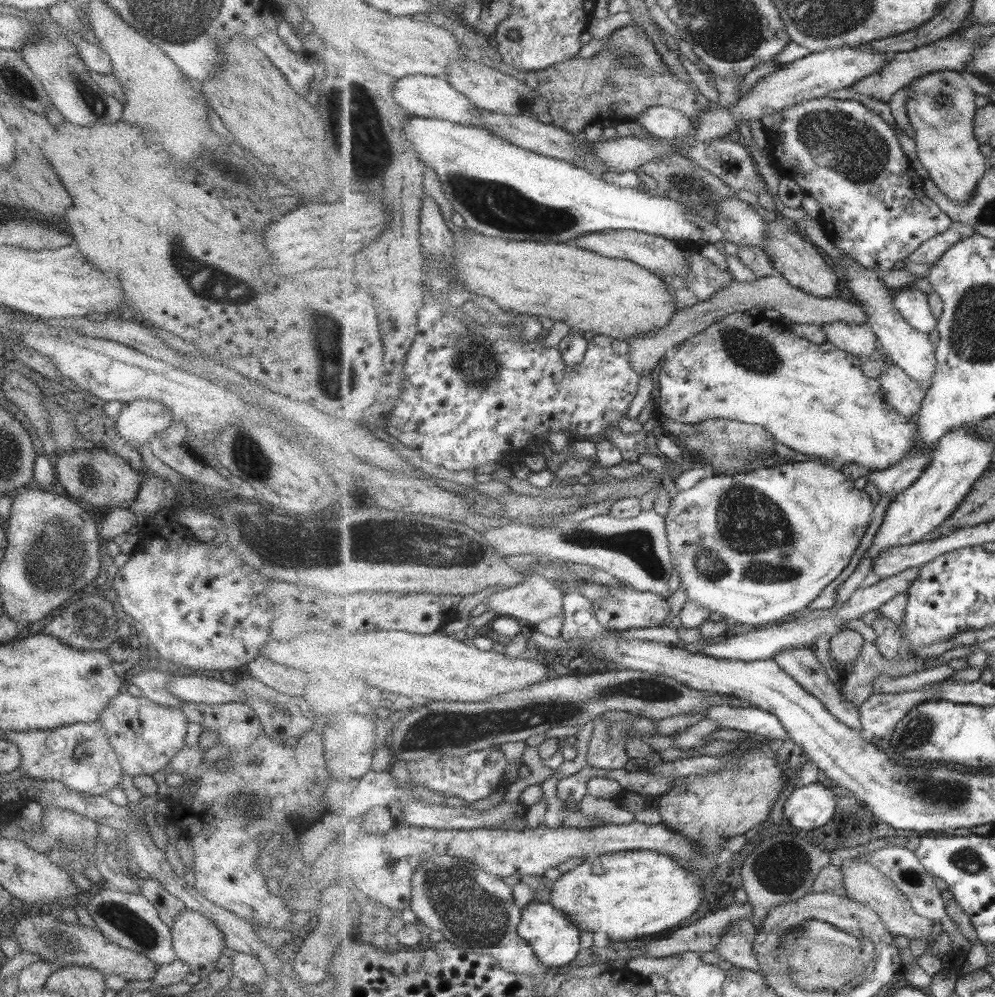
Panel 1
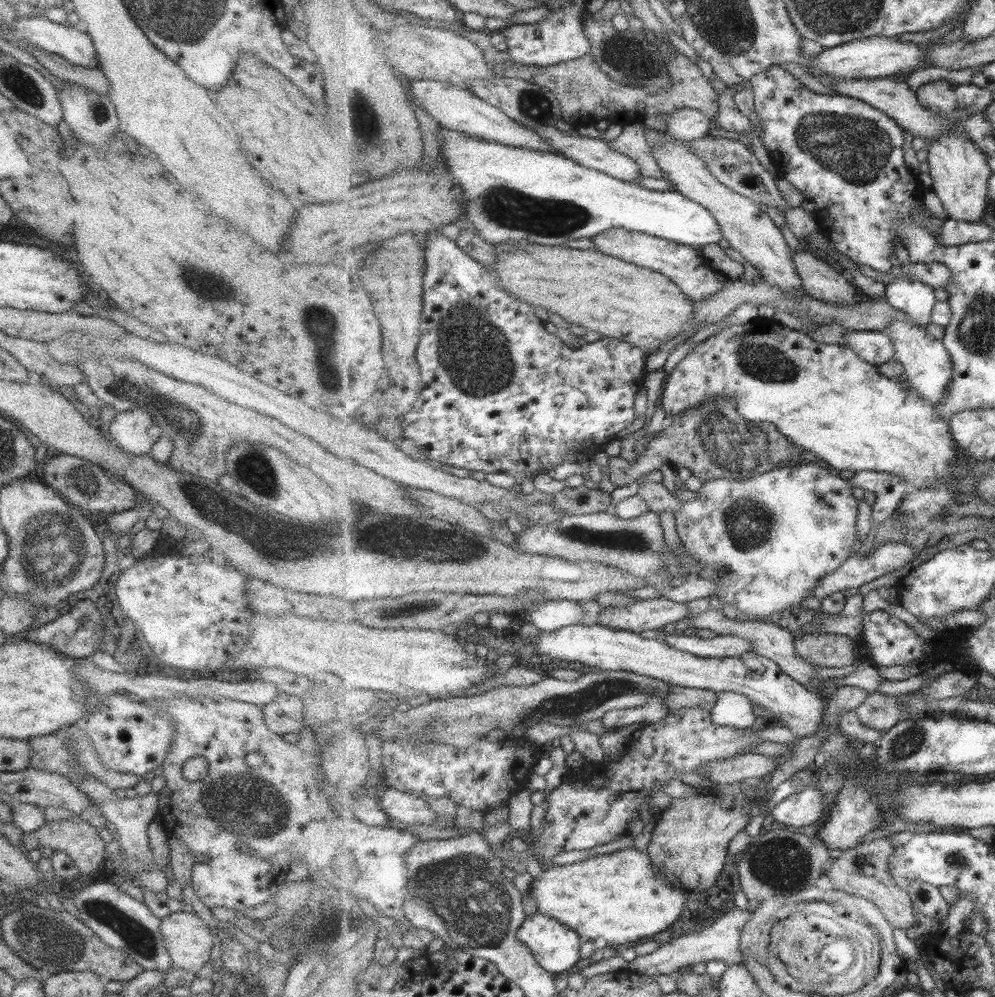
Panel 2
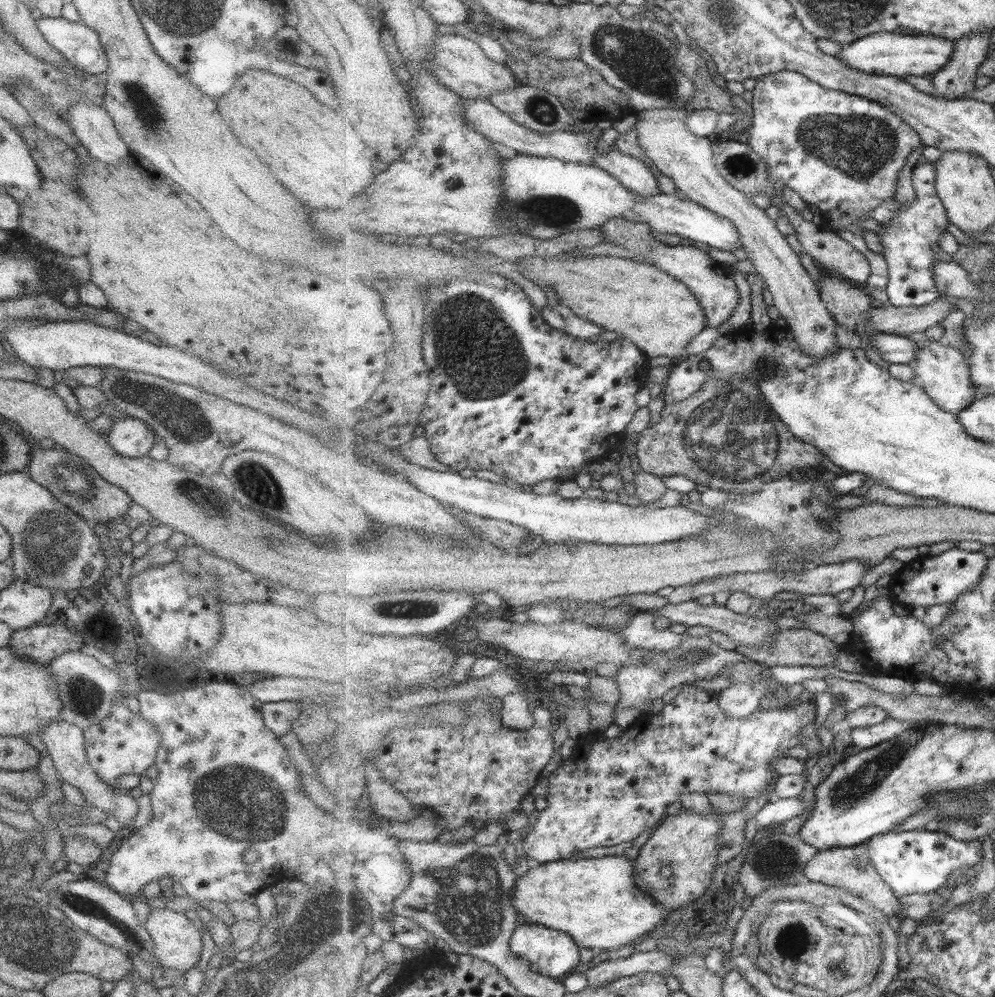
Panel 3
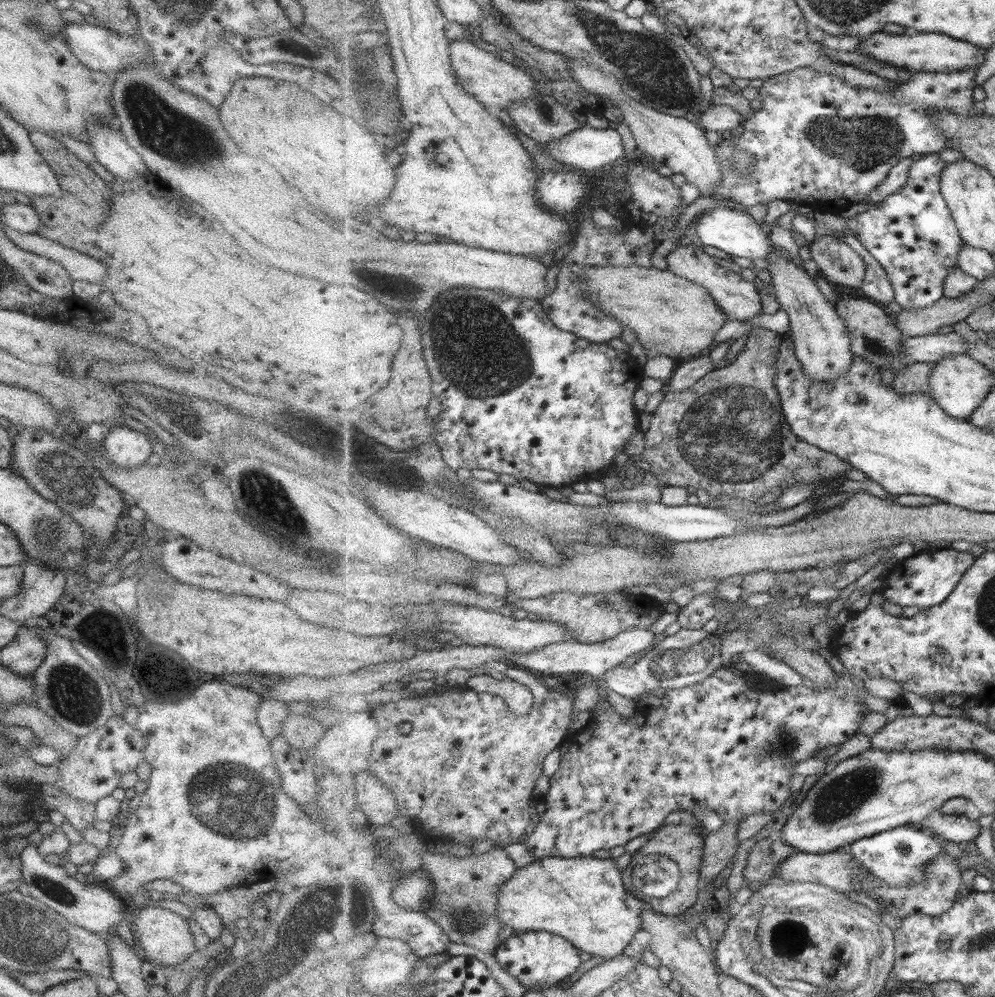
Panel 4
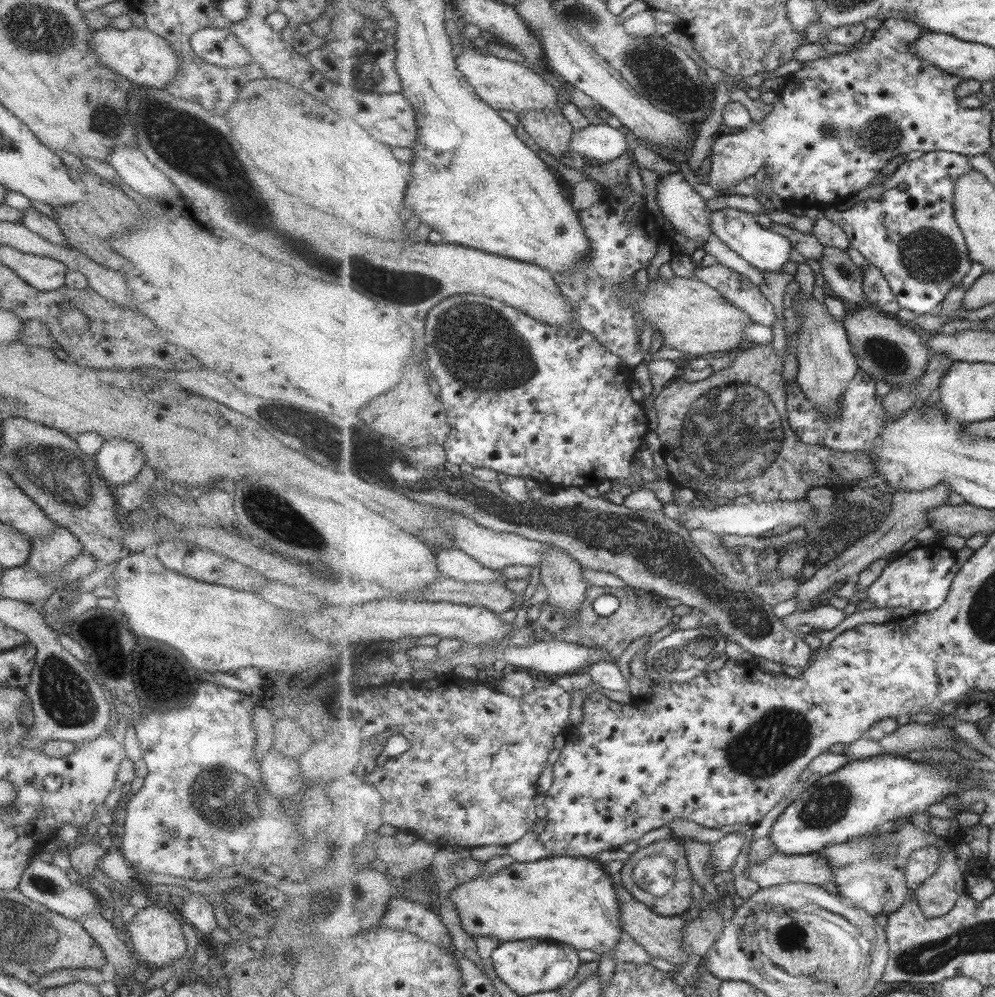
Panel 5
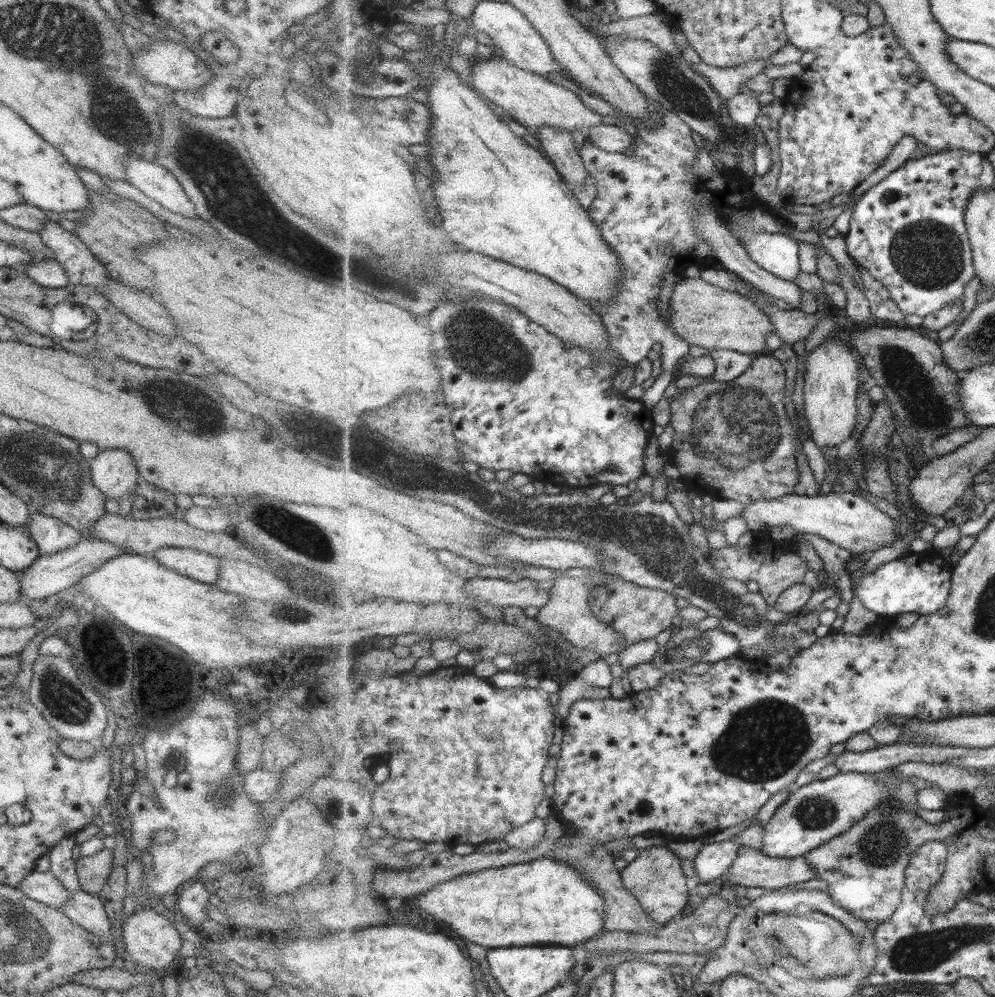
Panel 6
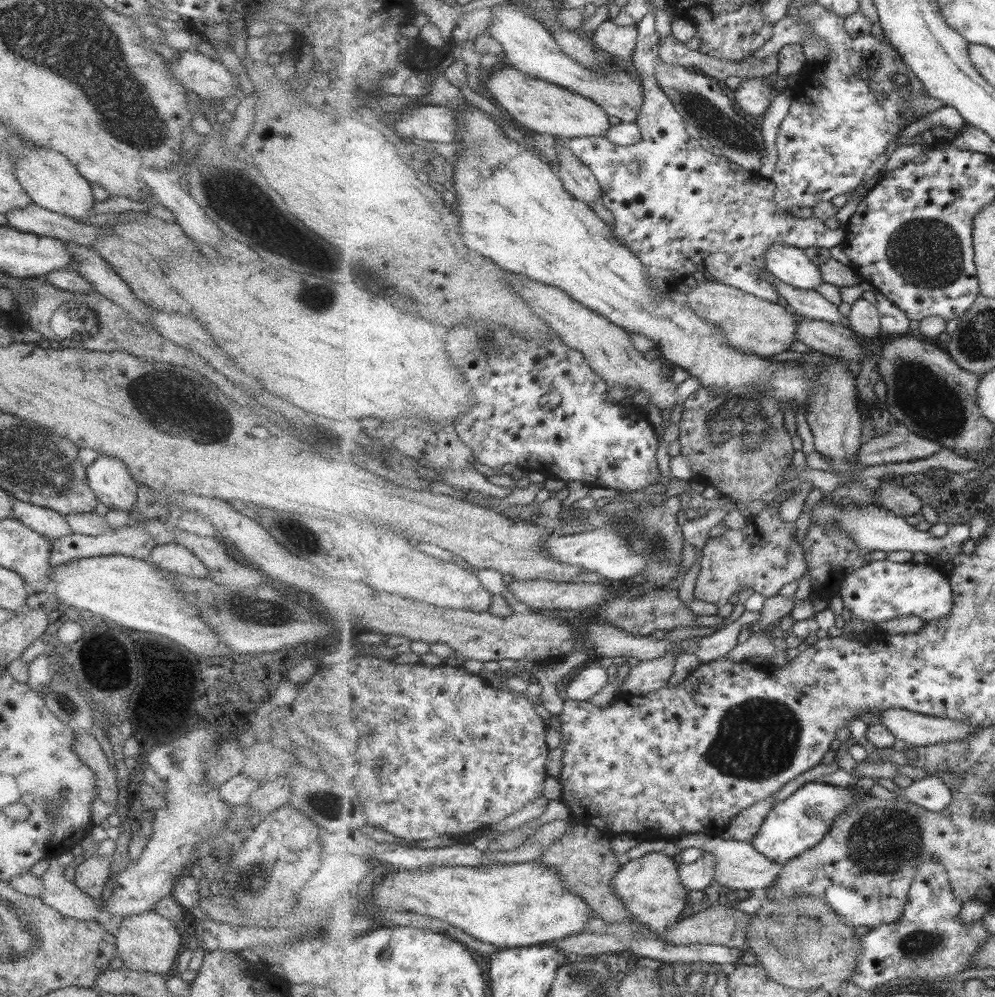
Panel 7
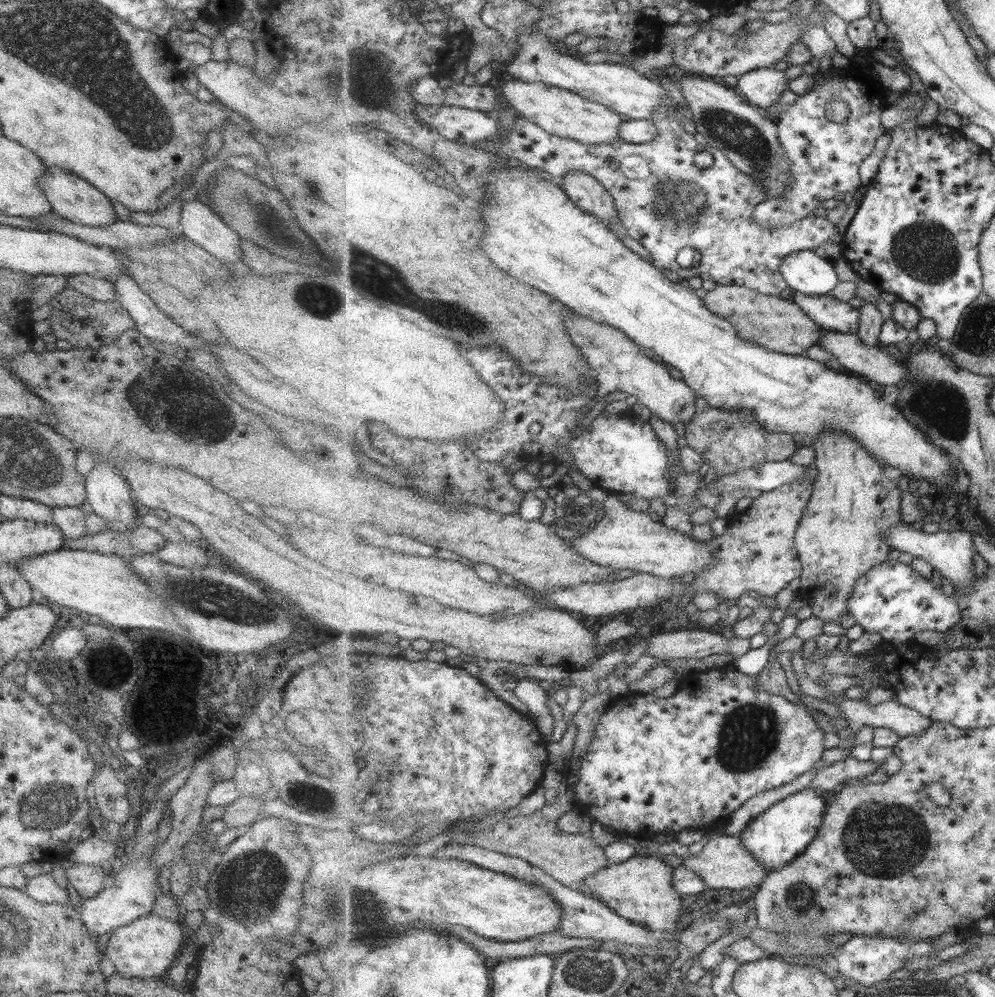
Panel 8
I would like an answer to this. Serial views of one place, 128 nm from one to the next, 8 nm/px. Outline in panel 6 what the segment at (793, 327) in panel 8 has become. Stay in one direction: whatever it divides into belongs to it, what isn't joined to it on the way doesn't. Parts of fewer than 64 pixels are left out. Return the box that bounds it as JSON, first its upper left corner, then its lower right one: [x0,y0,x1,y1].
[669,278,776,355]

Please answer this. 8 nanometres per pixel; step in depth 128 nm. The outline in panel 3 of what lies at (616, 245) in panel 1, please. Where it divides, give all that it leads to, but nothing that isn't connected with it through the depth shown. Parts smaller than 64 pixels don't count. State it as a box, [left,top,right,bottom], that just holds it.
[601,218,739,360]

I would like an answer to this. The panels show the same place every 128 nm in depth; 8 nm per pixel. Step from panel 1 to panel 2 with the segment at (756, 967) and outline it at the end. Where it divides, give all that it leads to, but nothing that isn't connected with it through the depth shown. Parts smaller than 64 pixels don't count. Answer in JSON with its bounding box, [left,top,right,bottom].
[629,910,752,976]

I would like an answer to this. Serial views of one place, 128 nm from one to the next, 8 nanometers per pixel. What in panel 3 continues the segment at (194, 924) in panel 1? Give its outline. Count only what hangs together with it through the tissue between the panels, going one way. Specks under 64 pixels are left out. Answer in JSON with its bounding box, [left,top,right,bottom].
[143,905,202,973]

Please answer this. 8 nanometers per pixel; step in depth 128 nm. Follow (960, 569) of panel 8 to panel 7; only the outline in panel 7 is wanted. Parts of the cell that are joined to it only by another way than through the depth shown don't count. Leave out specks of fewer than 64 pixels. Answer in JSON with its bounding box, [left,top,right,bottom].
[812,499,971,564]

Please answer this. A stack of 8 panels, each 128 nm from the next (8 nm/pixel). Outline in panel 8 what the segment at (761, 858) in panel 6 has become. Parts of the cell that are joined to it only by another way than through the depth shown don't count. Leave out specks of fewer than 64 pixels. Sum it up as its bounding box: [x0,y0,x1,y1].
[680,833,770,890]

